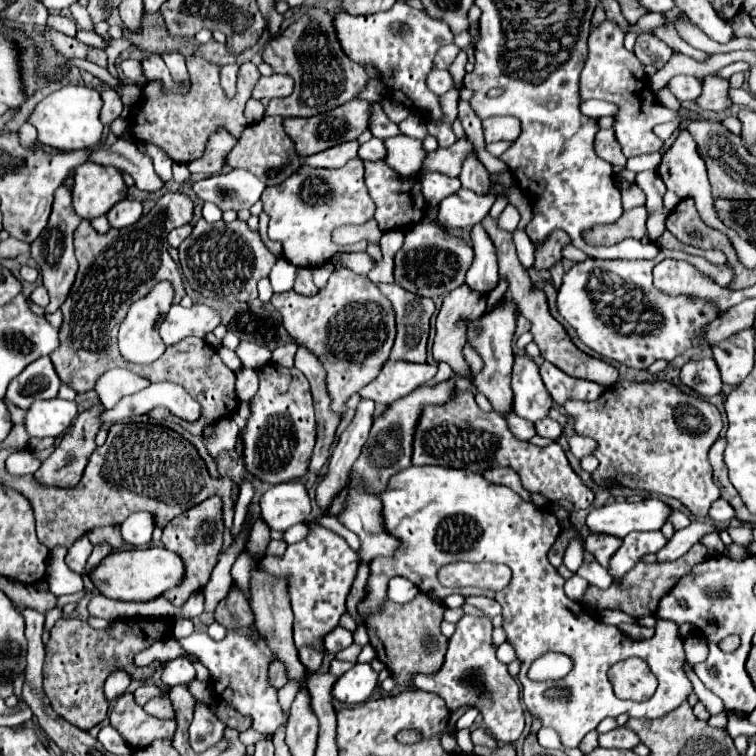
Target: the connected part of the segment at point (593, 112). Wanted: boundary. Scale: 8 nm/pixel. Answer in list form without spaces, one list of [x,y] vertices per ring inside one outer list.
[[[587,100],[580,106],[581,112],[590,117],[614,116],[618,112],[618,106],[603,100]]]

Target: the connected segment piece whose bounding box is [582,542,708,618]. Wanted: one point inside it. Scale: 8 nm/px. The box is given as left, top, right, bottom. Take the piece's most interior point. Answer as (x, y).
(645, 585)

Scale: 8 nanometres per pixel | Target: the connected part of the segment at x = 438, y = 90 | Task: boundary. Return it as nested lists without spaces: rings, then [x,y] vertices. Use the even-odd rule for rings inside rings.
[[[433,68],[428,74],[428,88],[436,96],[444,94],[454,88],[454,82],[448,70],[436,70]]]

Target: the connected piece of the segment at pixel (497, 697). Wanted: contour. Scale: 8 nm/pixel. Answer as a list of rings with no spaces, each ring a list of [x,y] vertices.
[[[464,616],[456,624],[456,632],[450,638],[442,668],[432,676],[416,674],[412,678],[412,686],[442,696],[450,712],[454,712],[462,704],[474,704],[480,710],[484,724],[498,742],[516,742],[524,730],[520,688],[510,676],[508,666],[496,658],[496,646],[492,644],[492,622],[488,616]]]

